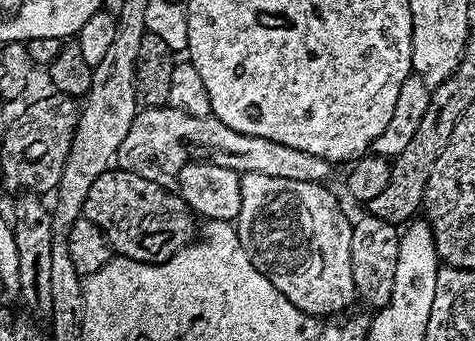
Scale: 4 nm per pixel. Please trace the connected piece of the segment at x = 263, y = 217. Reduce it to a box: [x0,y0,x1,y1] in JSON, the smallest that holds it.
[237,173,356,311]

